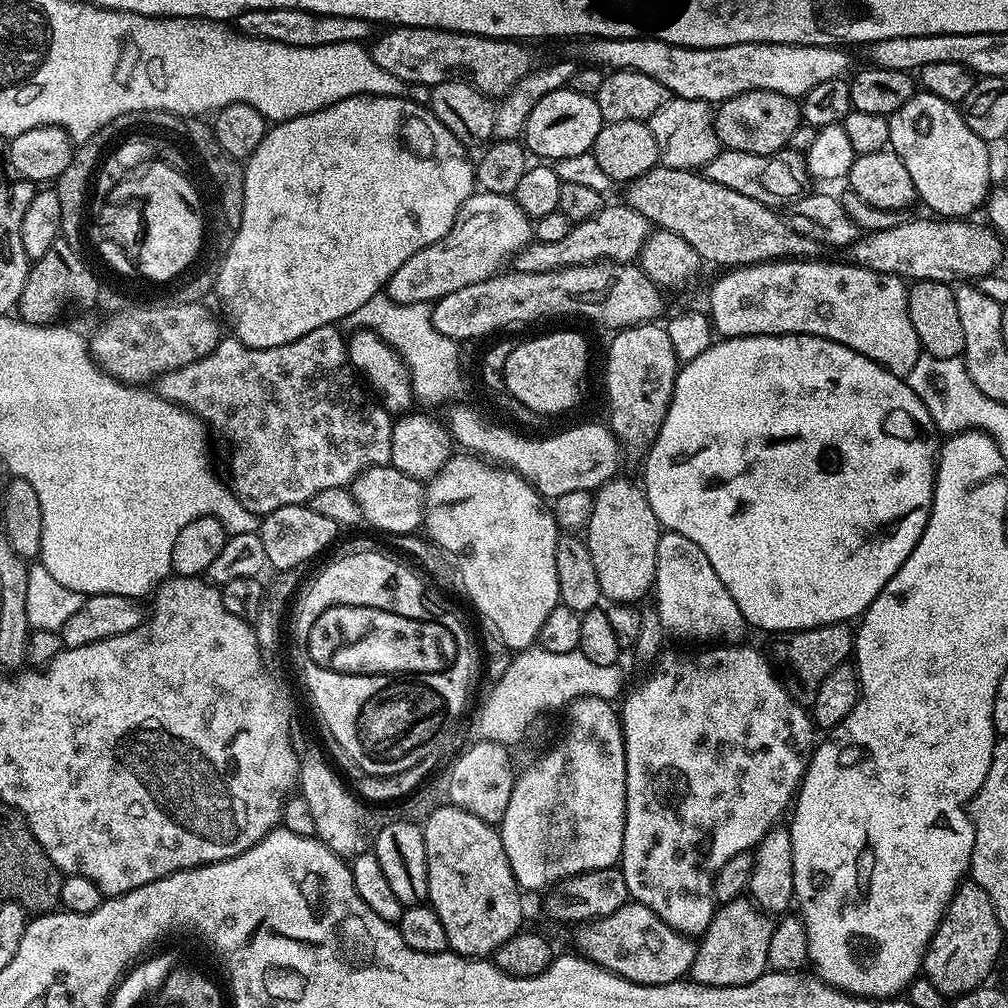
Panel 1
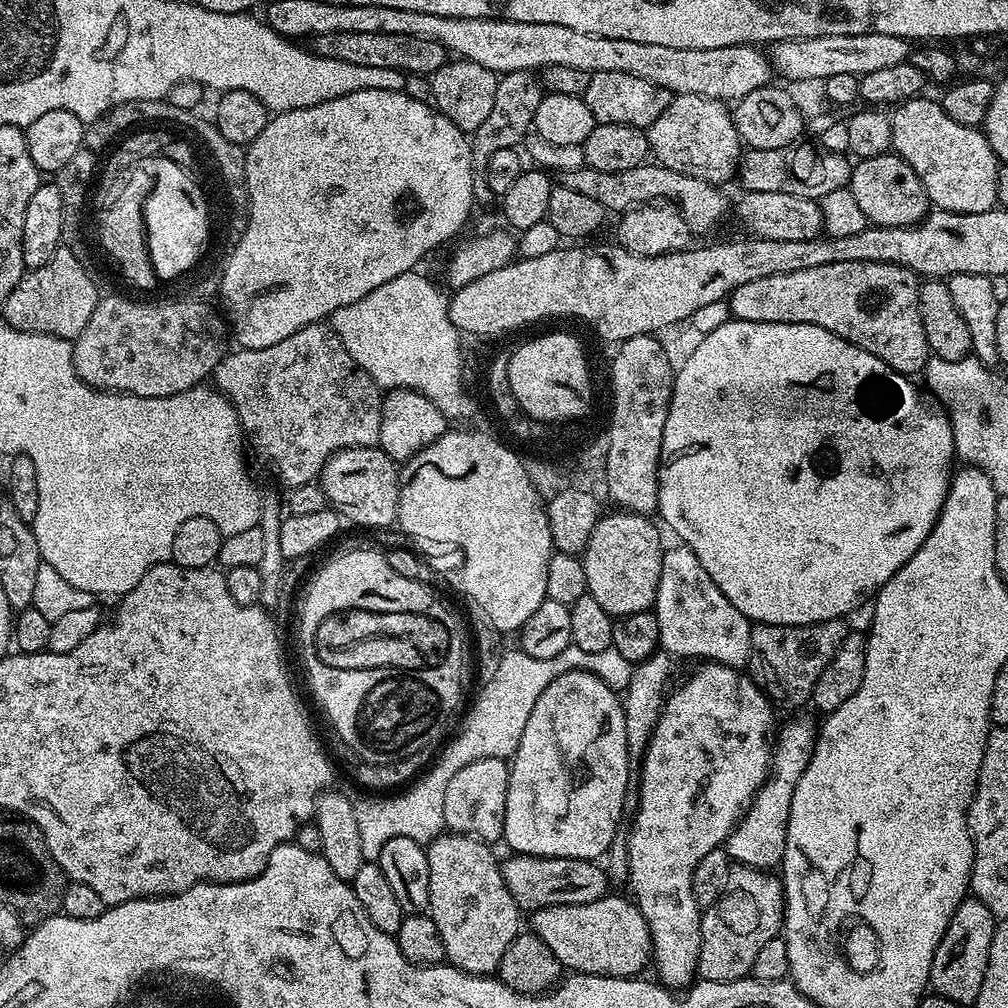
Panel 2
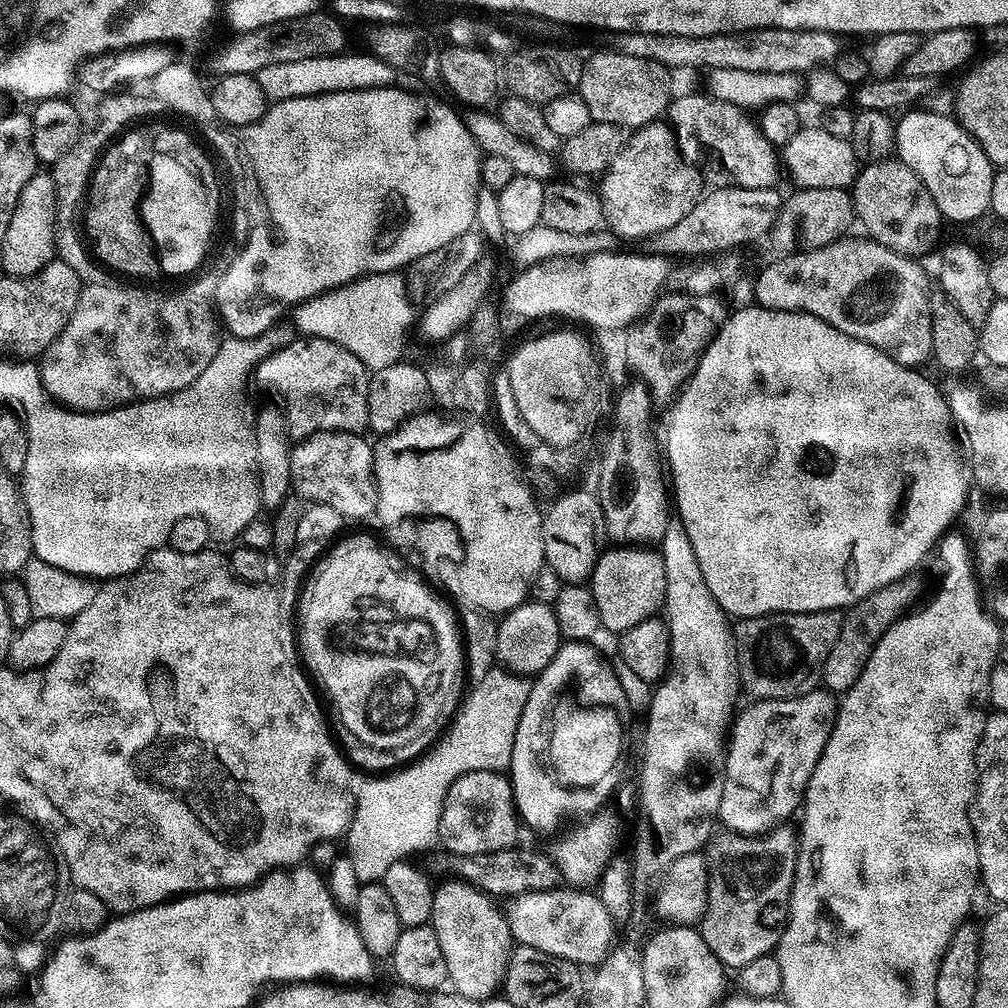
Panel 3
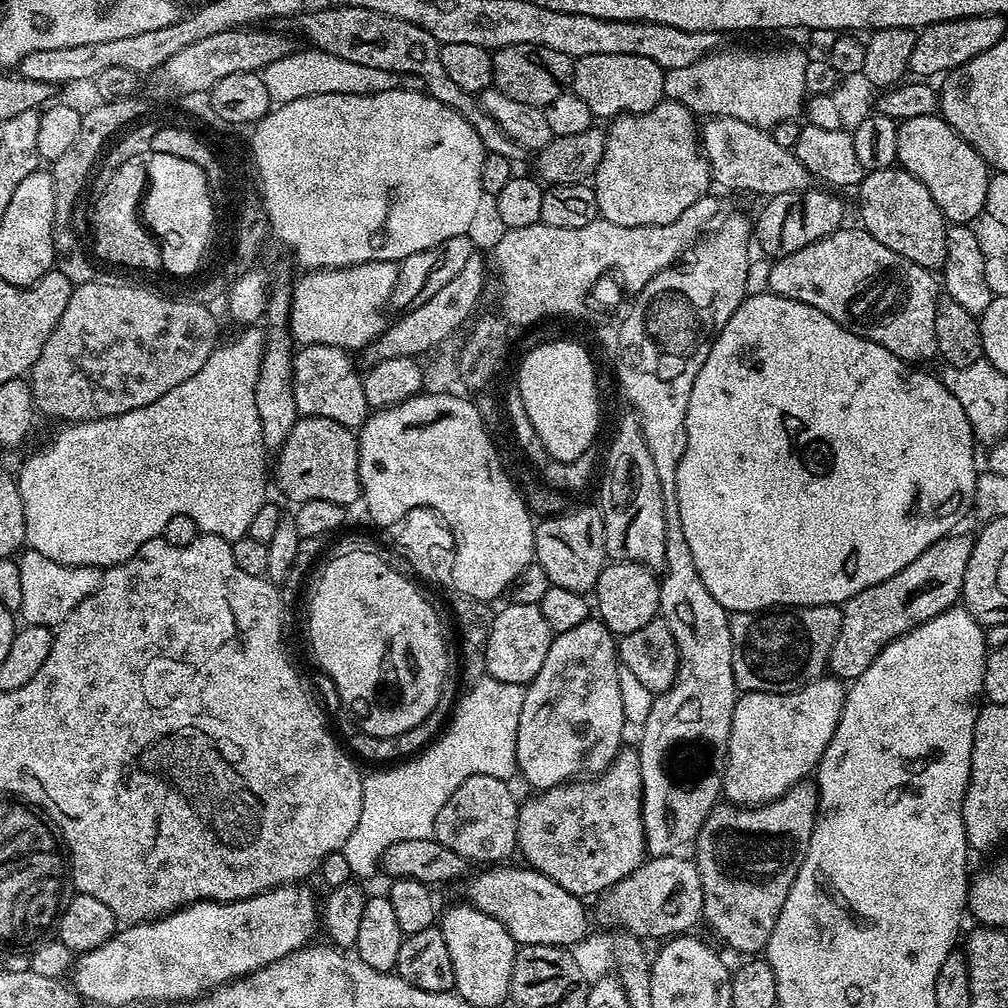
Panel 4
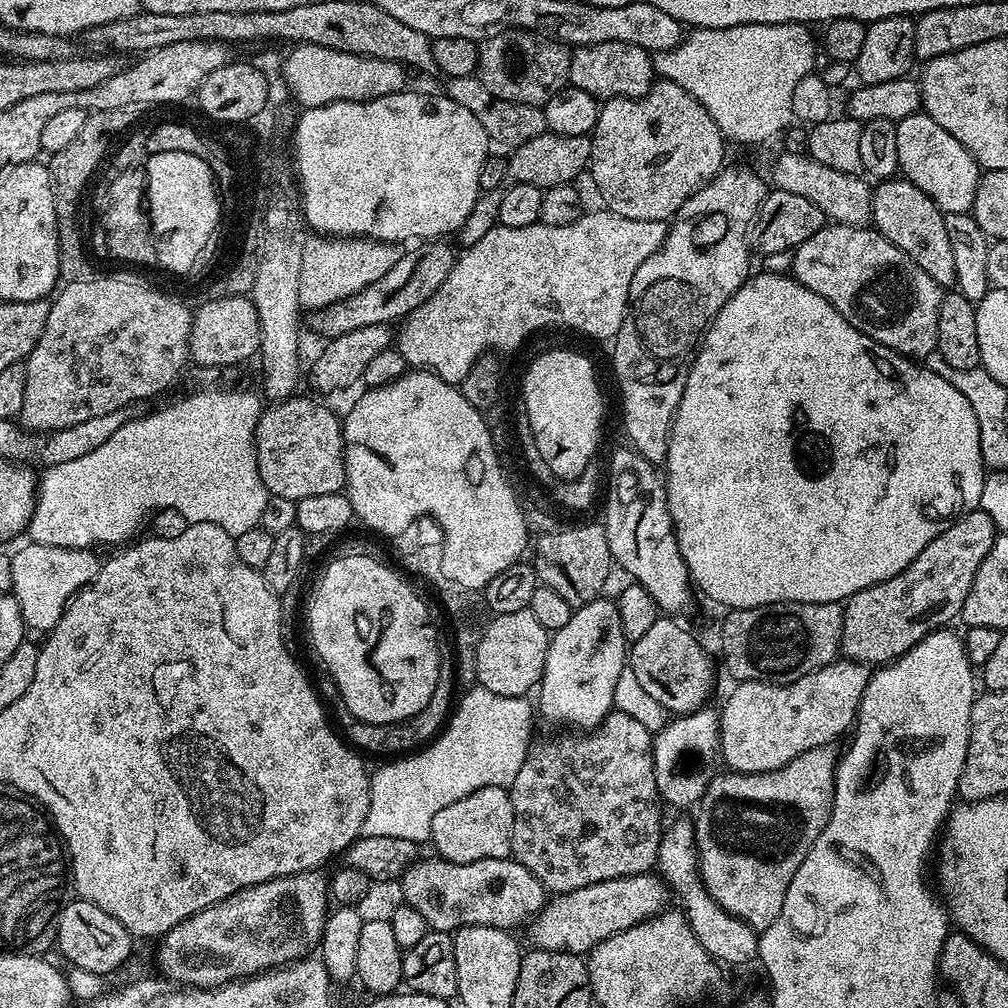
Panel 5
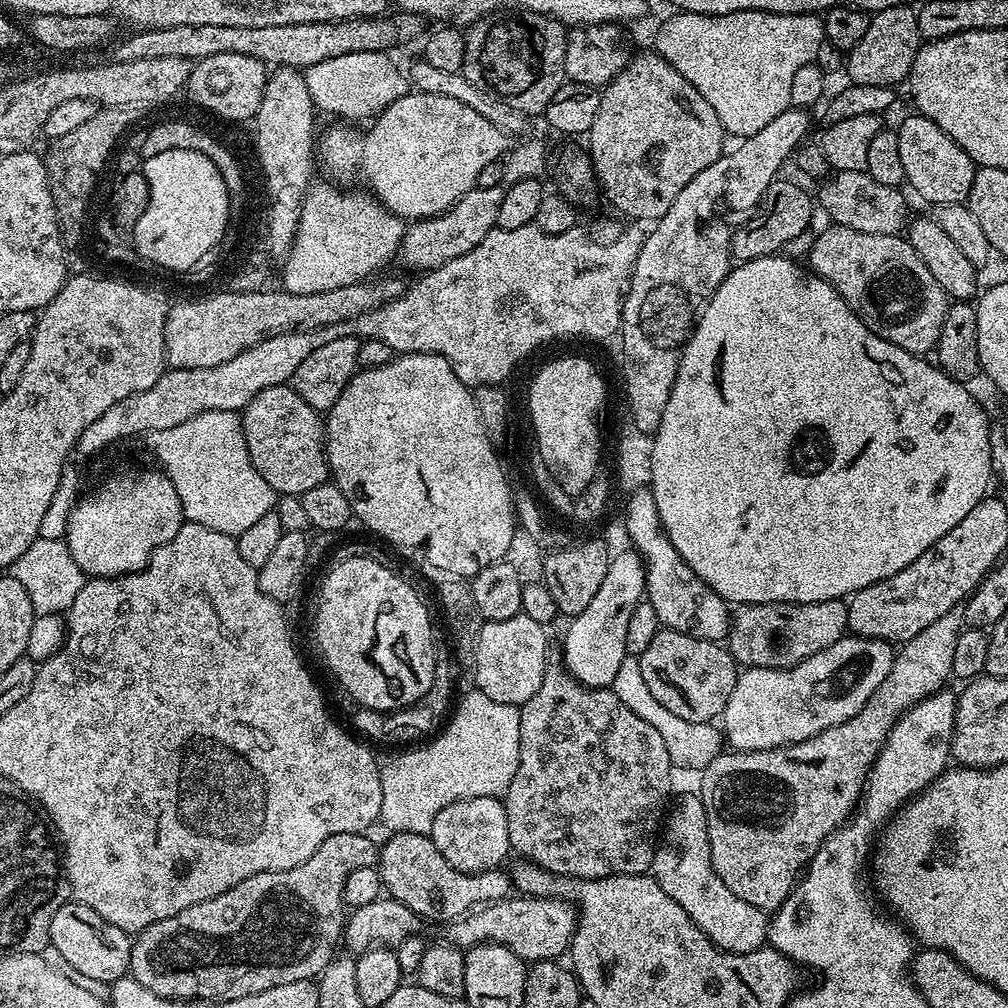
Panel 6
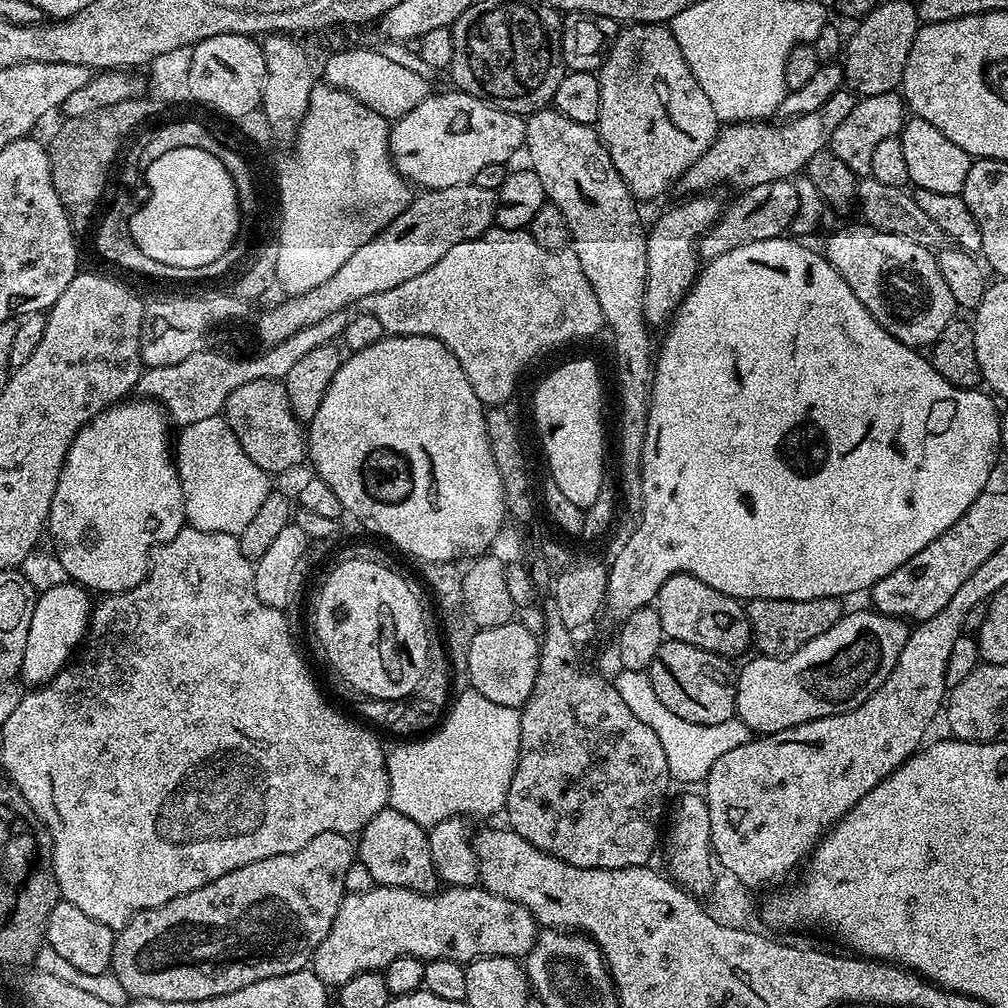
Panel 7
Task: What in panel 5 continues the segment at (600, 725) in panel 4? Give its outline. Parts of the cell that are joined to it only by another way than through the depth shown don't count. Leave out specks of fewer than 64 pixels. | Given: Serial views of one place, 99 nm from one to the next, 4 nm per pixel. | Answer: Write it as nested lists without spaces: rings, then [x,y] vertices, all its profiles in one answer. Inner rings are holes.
[[[597,598],[589,604],[581,604],[562,626],[562,630],[551,633],[546,654],[546,666],[538,685],[538,716],[548,724],[565,724],[568,730],[591,730],[597,728],[614,708],[614,686],[618,674],[626,666],[626,641],[622,630],[622,618],[618,614],[616,600]]]

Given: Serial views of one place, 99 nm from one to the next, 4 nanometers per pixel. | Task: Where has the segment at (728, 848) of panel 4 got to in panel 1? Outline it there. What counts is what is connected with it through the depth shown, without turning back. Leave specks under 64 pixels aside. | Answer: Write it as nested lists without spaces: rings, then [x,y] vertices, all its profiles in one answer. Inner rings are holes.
[[[737,898],[719,905],[713,911],[710,926],[706,926],[704,935],[699,937],[696,944],[696,957],[690,973],[692,983],[729,988],[730,986],[742,986],[754,982],[754,978],[758,978],[763,972],[769,971],[768,951],[770,950],[770,934],[773,927],[773,917],[761,911],[751,899]]]

